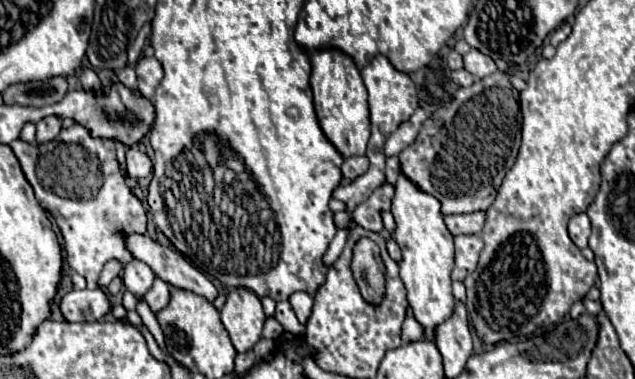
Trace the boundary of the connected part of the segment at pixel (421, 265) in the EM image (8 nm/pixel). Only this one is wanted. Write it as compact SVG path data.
M399 174L395 184L395 198L391 212L397 222L393 236L403 252L399 268L401 268L401 280L407 290L409 306L415 314L415 320L423 326L423 338L435 340L435 328L447 318L451 318L455 308L455 298L451 292L451 270L455 264L453 236L443 222L439 200L429 194L423 194L403 174Z

